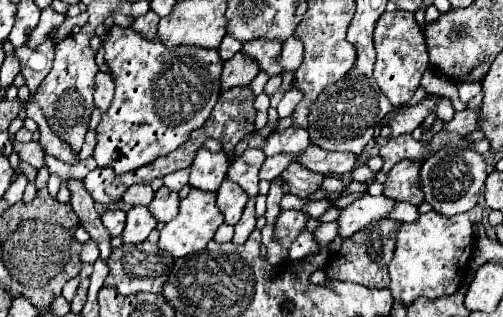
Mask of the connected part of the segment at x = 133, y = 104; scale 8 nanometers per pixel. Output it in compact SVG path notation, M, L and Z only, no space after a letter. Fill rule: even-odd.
M113 26L105 42L105 64L115 82L115 96L97 126L93 158L117 174L141 168L177 150L211 116L221 94L223 60L217 50L199 46L167 48L157 36L145 38L133 28Z

